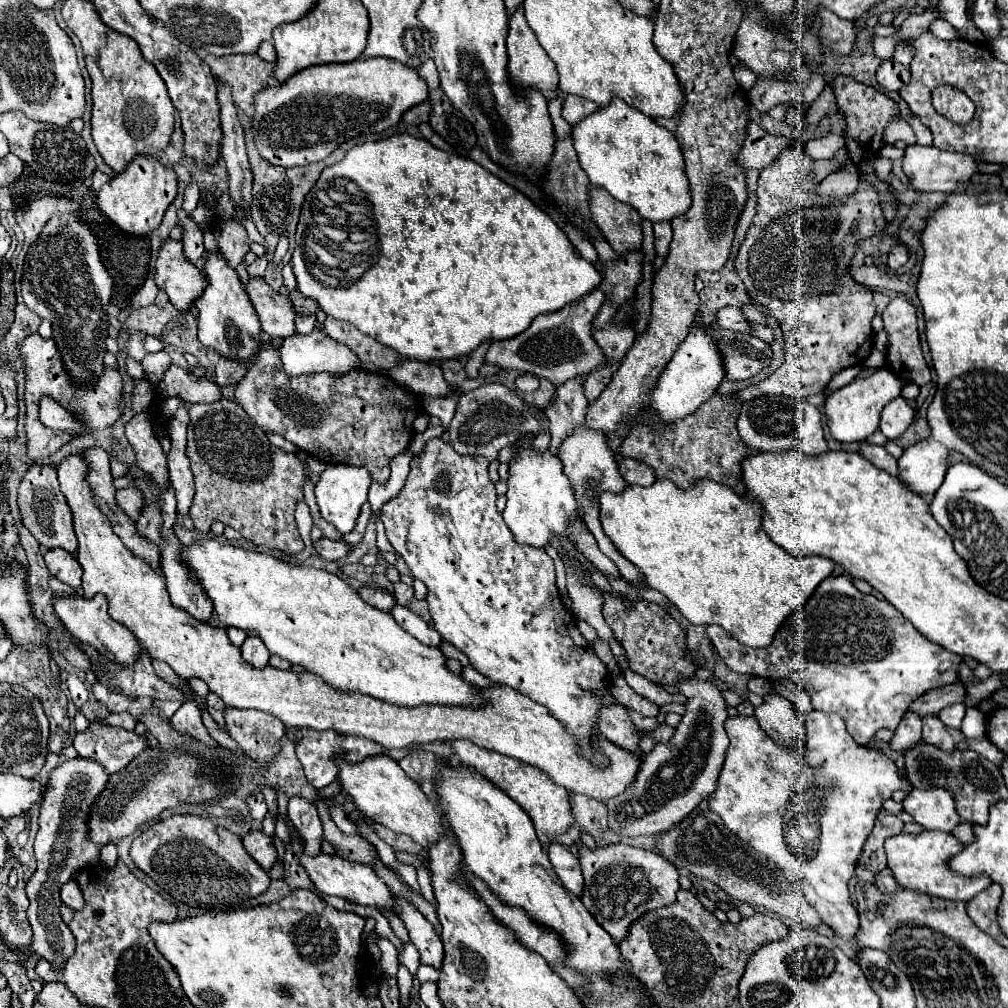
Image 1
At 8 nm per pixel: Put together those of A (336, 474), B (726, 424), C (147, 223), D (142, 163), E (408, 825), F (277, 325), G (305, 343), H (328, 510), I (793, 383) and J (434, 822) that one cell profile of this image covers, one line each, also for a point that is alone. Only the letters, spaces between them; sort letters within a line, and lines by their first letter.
A H
B
C D
E J
F
G
I

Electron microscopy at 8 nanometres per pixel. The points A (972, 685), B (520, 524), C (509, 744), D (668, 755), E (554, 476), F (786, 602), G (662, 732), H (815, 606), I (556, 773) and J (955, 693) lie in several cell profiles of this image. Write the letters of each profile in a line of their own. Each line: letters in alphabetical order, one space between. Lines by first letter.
A
B E
C I
D
F
G
H
J

